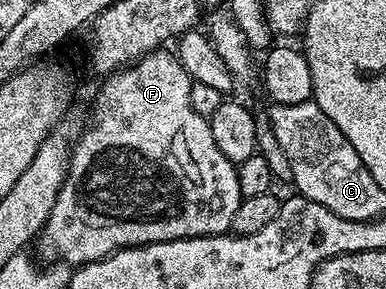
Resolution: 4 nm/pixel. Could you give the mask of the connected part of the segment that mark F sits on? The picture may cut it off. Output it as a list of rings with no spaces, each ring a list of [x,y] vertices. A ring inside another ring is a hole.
[[[153,50],[149,52],[148,55],[141,56],[139,60],[111,73],[111,75],[105,79],[108,81],[106,81],[105,84],[101,86],[100,93],[98,93],[96,96],[96,113],[94,113],[92,116],[92,125],[90,125],[89,128],[81,134],[81,136],[79,133],[78,139],[71,145],[70,155],[68,157],[68,171],[66,173],[65,182],[63,186],[60,187],[60,193],[54,202],[54,208],[50,210],[48,220],[45,221],[42,229],[43,238],[45,237],[48,239],[49,246],[52,247],[53,250],[61,256],[58,257],[65,265],[79,266],[81,264],[89,264],[95,260],[104,260],[107,258],[107,256],[112,256],[115,252],[121,252],[123,248],[136,248],[140,244],[157,244],[158,242],[166,242],[167,240],[186,240],[189,236],[215,236],[217,234],[224,234],[227,233],[232,227],[232,219],[234,218],[234,214],[238,210],[238,206],[240,205],[240,201],[242,199],[240,195],[240,187],[238,186],[238,174],[236,173],[237,165],[232,164],[230,162],[230,158],[226,158],[226,154],[222,154],[222,150],[218,150],[218,142],[214,142],[214,134],[210,130],[208,120],[202,114],[198,114],[194,110],[194,106],[191,105],[190,90],[192,89],[194,83],[192,77],[189,76],[184,67],[180,65],[179,59],[177,59],[173,53],[171,56],[171,54],[168,52],[160,51],[161,50]]]

